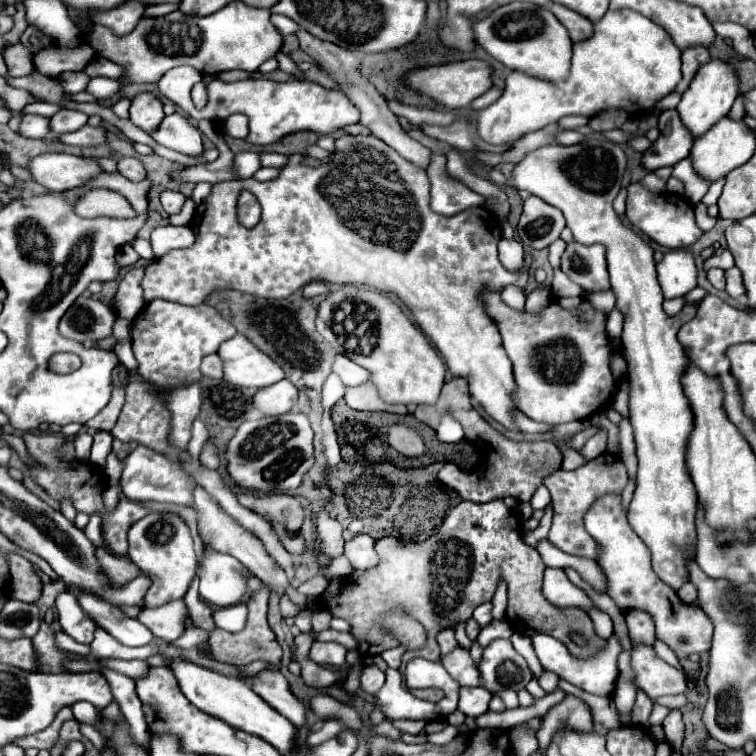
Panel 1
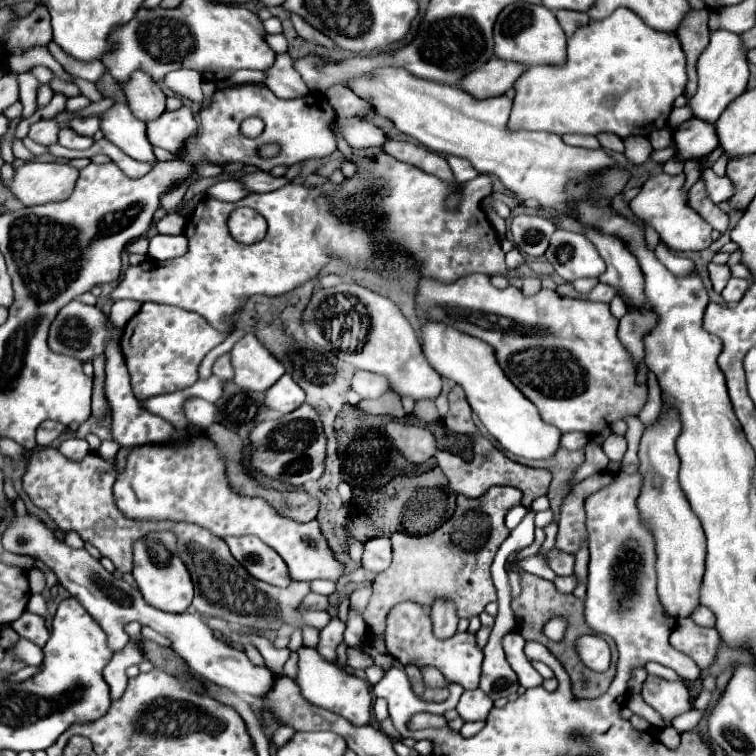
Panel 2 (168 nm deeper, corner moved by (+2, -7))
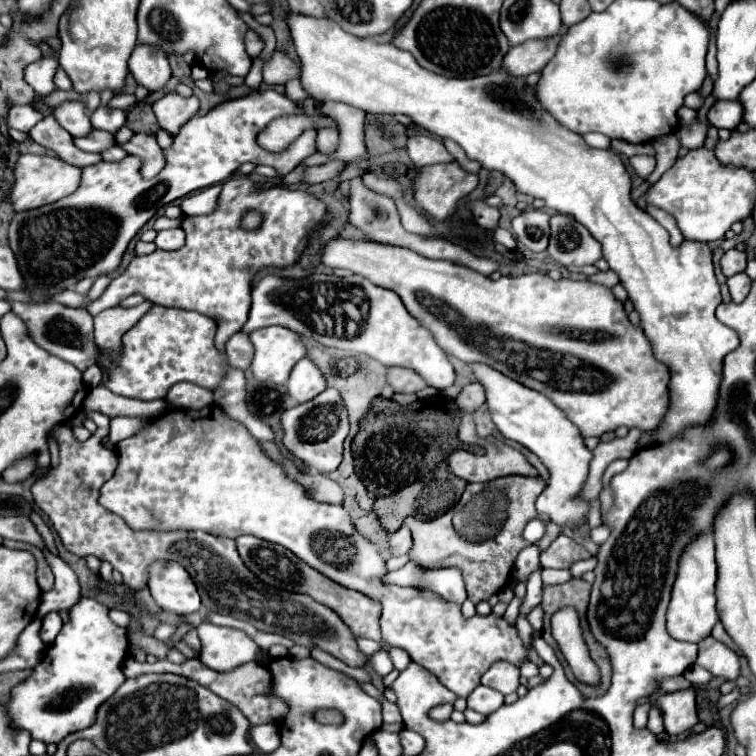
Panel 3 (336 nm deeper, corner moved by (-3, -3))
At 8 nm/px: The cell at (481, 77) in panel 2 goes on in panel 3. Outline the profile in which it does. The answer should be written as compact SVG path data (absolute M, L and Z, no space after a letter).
M561 35L547 37L545 41L527 41L525 45L511 47L503 59L503 69L515 77L527 77L529 73L541 71L557 51Z

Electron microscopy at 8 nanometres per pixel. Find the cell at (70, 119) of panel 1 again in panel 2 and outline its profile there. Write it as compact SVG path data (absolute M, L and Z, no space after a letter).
M76 117L76 119L68 121L66 125L72 127L72 131L88 135L88 137L92 137L98 131L98 119L96 117Z

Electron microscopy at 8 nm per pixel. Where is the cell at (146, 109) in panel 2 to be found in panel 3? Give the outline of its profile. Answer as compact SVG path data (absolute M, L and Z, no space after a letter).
M137 45L131 53L129 69L135 81L147 87L151 93L163 89L171 77L167 53L161 53L161 49L153 49L153 45Z

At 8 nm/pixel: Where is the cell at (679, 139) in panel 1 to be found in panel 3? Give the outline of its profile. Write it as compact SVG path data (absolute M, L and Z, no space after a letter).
M733 99L733 101L717 101L709 115L707 115L709 123L717 129L735 129L741 123L741 101Z

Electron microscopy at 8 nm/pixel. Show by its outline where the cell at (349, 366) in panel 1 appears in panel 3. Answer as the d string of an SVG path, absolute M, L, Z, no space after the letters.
M389 367L387 383L395 389L395 393L417 393L427 387L427 381L419 373L401 367Z

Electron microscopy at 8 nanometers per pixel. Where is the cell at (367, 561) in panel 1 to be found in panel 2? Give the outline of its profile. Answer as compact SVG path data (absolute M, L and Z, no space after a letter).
M376 537L364 543L364 553L362 553L364 569L380 573L390 565L390 561L392 561L392 549L388 537Z

